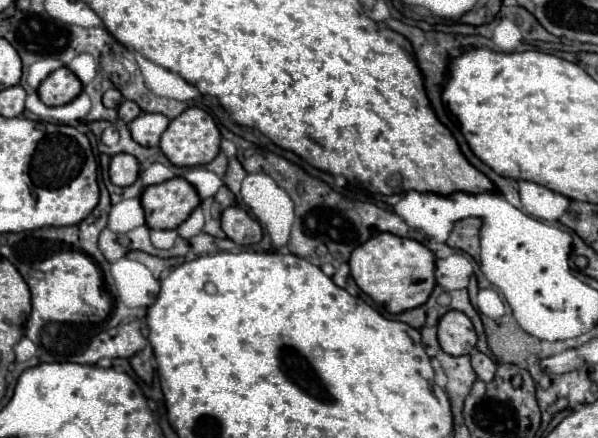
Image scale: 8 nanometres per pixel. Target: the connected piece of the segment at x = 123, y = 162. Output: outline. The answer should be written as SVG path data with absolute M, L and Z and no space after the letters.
M116 154L110 162L110 180L116 186L130 186L140 174L140 164L132 154Z

